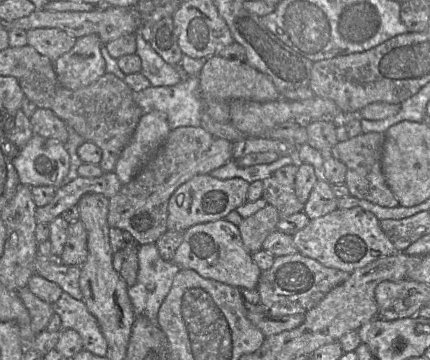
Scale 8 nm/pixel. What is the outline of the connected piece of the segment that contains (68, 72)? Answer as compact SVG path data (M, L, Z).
M91 34L76 38L71 50L54 62L59 86L71 90L87 87L106 73L106 62L101 54L102 42Z

